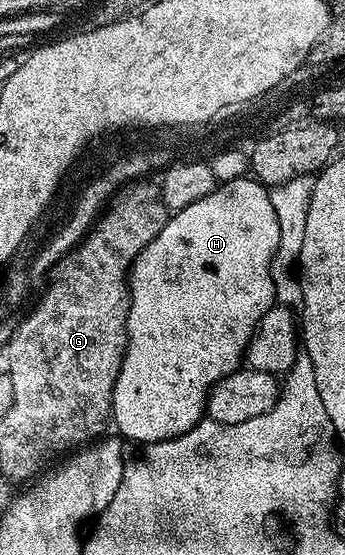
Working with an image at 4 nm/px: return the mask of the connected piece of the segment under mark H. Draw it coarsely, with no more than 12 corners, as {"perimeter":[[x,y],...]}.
{"perimeter":[[254,177],[174,212],[129,276],[113,427],[204,418],[276,306]]}

